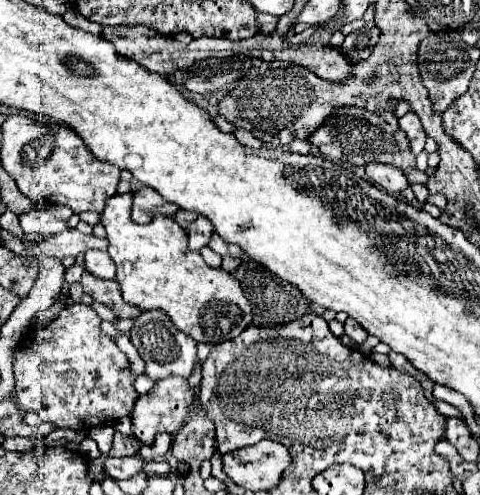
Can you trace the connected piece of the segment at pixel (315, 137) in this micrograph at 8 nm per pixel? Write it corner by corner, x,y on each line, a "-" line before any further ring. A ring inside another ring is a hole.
389,101
383,109
377,111
369,111
363,107
343,107
341,113
335,113
327,123
319,125
319,129
315,129
307,141
325,159
353,165
387,163
401,169
411,185
427,183
427,175
417,171
415,167
415,155
411,153
409,141
397,123
395,109
397,101

